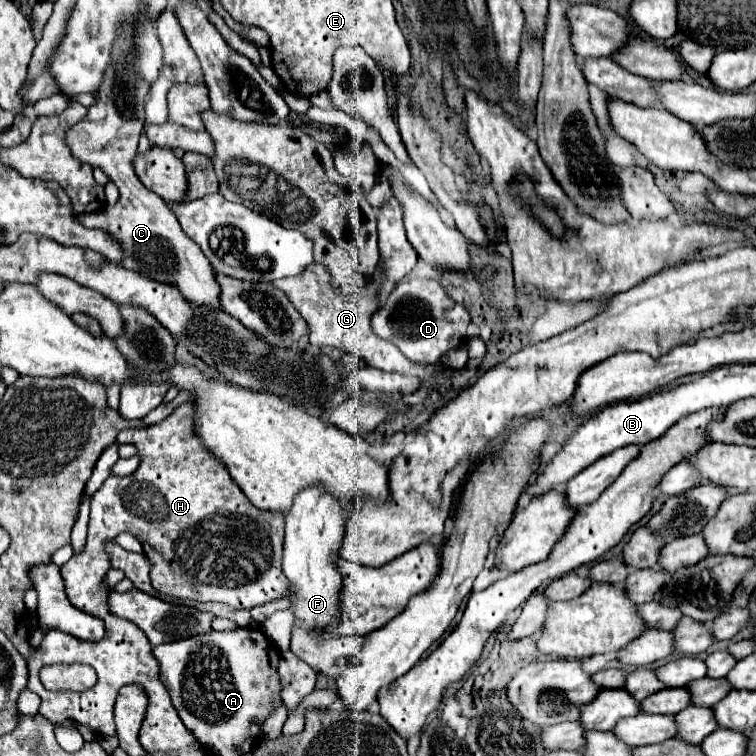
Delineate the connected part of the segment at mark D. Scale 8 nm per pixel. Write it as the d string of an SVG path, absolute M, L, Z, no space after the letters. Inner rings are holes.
M409 273L405 281L387 295L385 303L371 317L371 329L377 337L391 341L399 351L415 363L437 363L447 351L465 345L467 327L471 323L469 311L455 303L435 277L419 277Z

